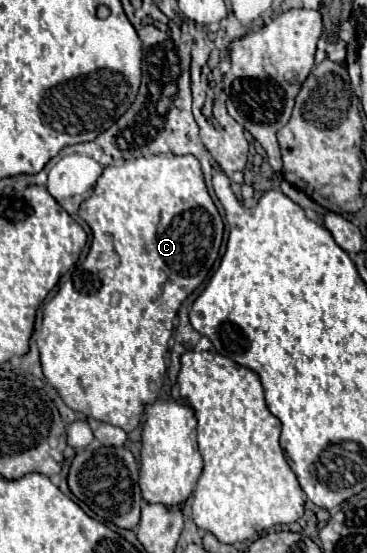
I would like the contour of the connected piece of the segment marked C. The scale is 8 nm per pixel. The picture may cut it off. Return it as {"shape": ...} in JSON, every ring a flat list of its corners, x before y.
{"shape":[[164,152,164,154,150,154,150,156,132,156,132,158,128,158,128,160,122,161,130,161,137,159,136,162,132,162,132,164,126,164,126,166,108,166,108,168,104,168,104,172,102,172,102,176,98,178,98,182,96,182,96,186,94,186,94,192,92,192,92,196,90,198,86,198,82,204,80,204,80,218,92,228,92,246,90,246,90,252,88,252,86,262,80,262,78,266,86,264,86,270,72,270,72,272,68,272,66,276,62,276,62,284,60,284,60,288,58,288,58,294,44,306,44,312,42,312,42,330,40,330,40,336,38,336,38,350,40,350,40,363,42,367,42,372,44,377,56,390,58,390,58,394,60,394,60,398,64,400,64,404,66,406,70,406,72,410,76,410,76,412,82,412,84,416,88,416,88,418,94,418,94,420,100,420,100,422,106,422,106,424,112,424,112,426,120,426,122,430,126,430,126,432,132,432,138,424,140,424,140,418,142,418,142,414,144,414,144,408,146,408,146,404,152,404,152,402,156,402,158,400,158,396,160,396,160,390,162,390,162,383,164,376,166,375,166,352,168,352,168,342,170,342,170,338,172,338,172,320,176,318,176,312,178,312,178,308,180,308,180,304,204,282,204,278,208,276,208,272,212,270,212,264,216,262,216,258,218,258,218,250,220,250,220,242,222,242,222,220,220,220,220,214,218,214,218,210,216,210,216,206,214,206,214,202,212,202,212,198,210,198,210,194,208,194,208,188,206,188,206,182,204,182,204,176,202,176,202,168,200,168,200,162,192,156,192,154,172,154,172,152]]}

